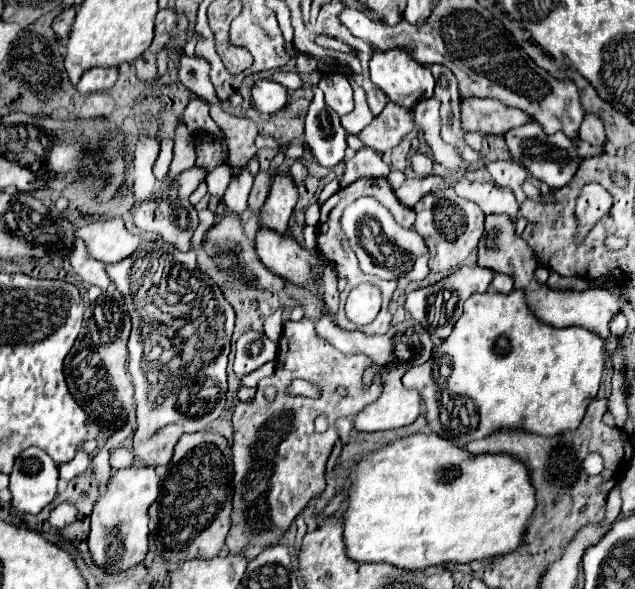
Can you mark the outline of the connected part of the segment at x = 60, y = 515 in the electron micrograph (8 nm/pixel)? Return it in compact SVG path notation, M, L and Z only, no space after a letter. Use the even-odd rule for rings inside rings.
M60 503L60 505L56 505L56 507L52 509L48 521L50 521L50 525L62 529L62 527L74 523L76 517L78 517L78 509L76 509L74 503Z

